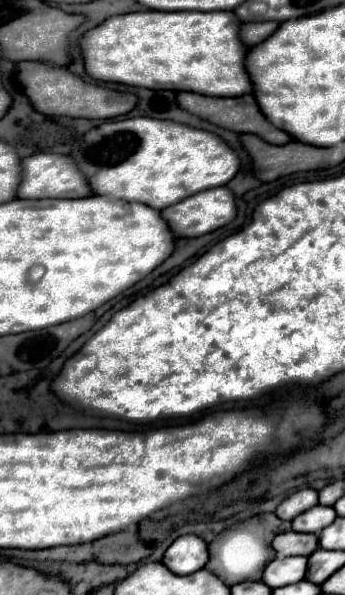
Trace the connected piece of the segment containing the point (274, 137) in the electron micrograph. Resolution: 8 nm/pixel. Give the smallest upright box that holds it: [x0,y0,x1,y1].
[176,93,292,143]

